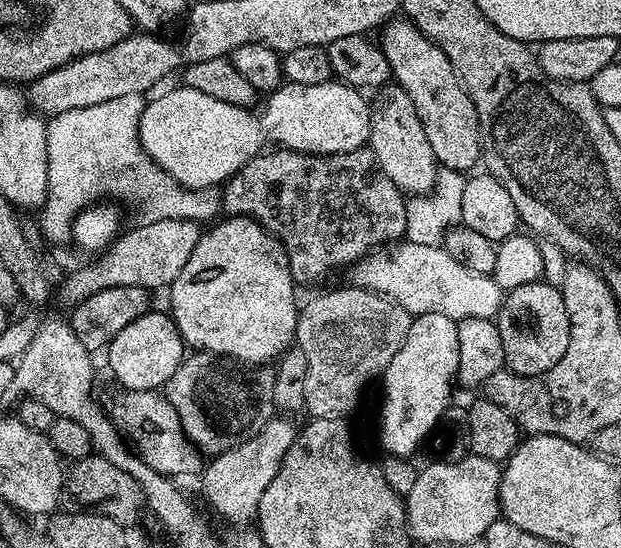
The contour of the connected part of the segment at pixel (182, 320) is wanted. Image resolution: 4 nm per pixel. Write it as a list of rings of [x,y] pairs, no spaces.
[[[235,215],[233,217],[223,218],[223,220],[223,223],[215,222],[213,224],[215,227],[212,228],[211,231],[207,231],[206,229],[201,232],[199,240],[196,241],[196,247],[192,250],[192,255],[188,258],[188,261],[185,262],[183,269],[180,271],[180,275],[176,277],[174,283],[168,287],[168,293],[170,293],[168,314],[170,318],[174,320],[175,325],[178,326],[179,333],[182,334],[183,344],[195,352],[205,352],[205,354],[211,357],[225,357],[227,360],[237,361],[242,365],[273,364],[284,352],[289,351],[295,342],[294,330],[298,324],[300,299],[294,296],[296,284],[290,272],[290,262],[284,253],[282,243],[279,239],[267,233],[254,219],[248,219],[245,215]]]

